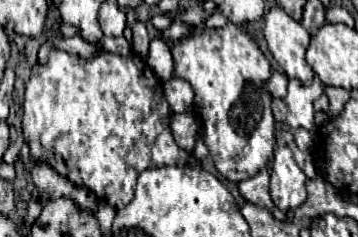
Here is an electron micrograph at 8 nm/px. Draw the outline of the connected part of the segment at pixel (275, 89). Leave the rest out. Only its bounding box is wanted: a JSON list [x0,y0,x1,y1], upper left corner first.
[266,72,288,98]

